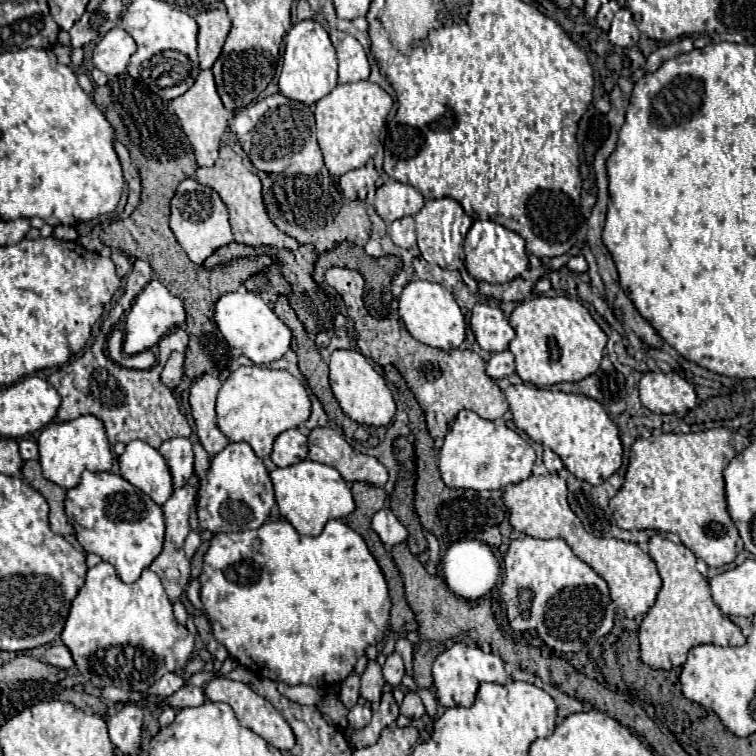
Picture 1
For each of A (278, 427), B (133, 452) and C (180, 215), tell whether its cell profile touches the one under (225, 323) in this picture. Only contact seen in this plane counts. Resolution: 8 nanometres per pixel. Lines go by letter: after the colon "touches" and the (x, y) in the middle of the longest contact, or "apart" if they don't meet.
A: touches (258, 365)
B: apart
C: apart

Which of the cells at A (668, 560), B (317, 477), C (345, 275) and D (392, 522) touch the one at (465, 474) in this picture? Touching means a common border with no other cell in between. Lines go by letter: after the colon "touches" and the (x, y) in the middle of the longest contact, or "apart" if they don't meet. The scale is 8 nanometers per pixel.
A: apart
B: apart
C: touches (454, 419)
D: apart

